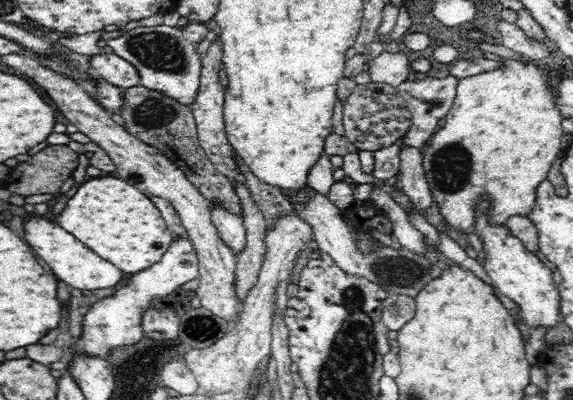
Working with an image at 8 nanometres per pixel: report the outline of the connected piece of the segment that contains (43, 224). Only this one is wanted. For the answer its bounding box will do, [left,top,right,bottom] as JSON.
[24,214,122,289]

